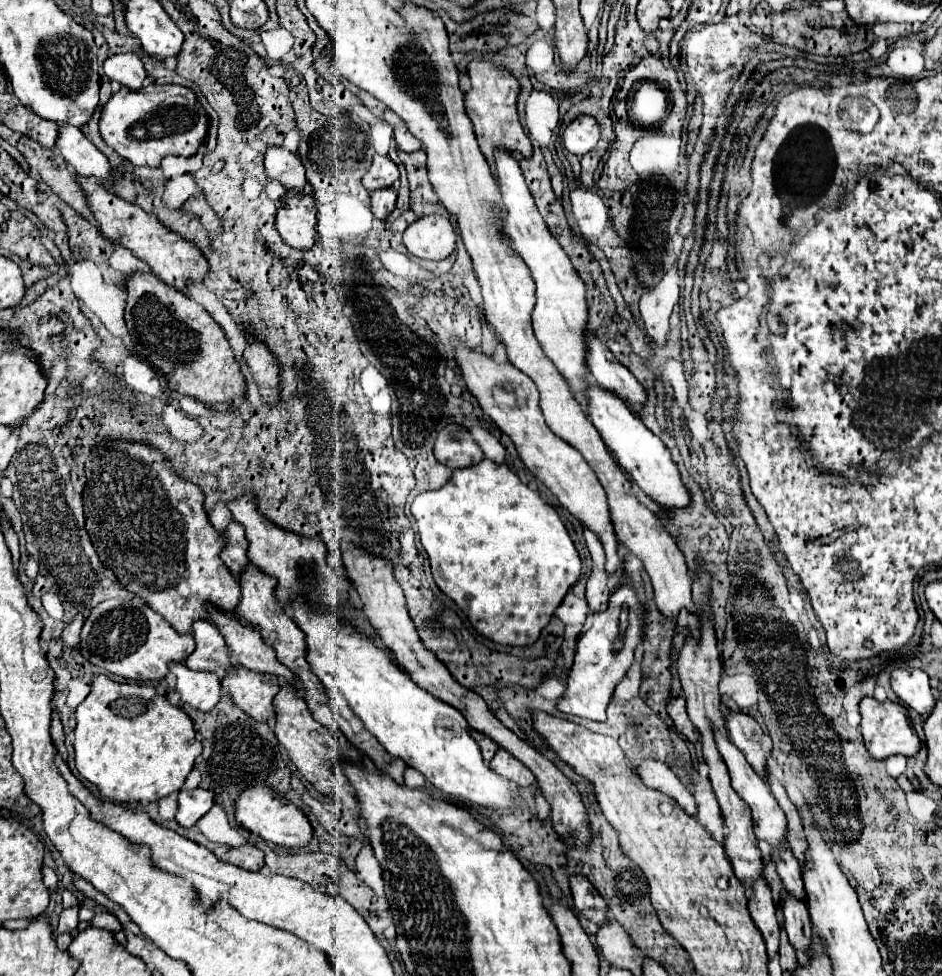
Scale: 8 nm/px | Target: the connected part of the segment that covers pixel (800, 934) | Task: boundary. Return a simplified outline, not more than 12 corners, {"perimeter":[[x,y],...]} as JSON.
{"perimeter":[[786,891],[780,905],[794,949],[808,953],[812,923],[804,901]]}

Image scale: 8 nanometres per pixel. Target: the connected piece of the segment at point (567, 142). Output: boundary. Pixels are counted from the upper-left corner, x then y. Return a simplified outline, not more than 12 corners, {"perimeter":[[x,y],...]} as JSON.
{"perimeter":[[580,115],[564,129],[562,141],[582,157],[596,147],[596,119]]}

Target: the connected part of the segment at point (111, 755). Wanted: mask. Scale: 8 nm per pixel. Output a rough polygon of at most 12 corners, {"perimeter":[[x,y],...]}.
{"perimeter":[[94,677],[78,773],[114,803],[178,793],[202,753],[154,687]]}

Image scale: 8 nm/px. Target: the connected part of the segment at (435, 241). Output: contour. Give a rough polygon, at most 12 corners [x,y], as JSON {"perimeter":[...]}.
{"perimeter":[[426,215],[404,231],[420,259],[440,261],[456,249],[446,215]]}

